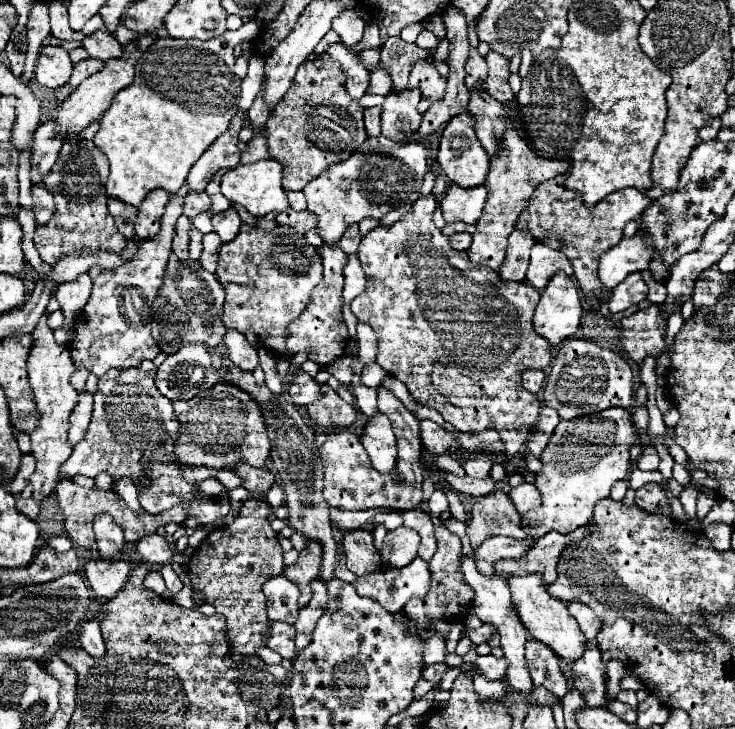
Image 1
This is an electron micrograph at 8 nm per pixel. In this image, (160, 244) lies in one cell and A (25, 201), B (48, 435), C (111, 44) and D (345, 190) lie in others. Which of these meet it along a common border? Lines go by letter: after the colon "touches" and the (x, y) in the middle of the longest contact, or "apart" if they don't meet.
A: apart
B: touches (71, 358)
C: apart
D: apart

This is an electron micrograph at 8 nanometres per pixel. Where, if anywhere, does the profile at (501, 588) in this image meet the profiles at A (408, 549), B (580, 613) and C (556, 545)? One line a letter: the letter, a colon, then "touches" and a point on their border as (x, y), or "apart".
A: apart
B: apart
C: touches (500, 576)

